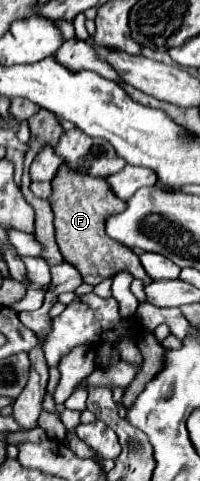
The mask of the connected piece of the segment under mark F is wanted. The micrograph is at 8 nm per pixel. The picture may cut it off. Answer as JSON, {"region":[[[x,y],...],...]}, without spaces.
{"region":[[[66,163],[60,165],[56,177],[52,179],[52,193],[48,197],[54,211],[54,227],[56,227],[56,243],[60,247],[62,257],[72,263],[80,273],[84,283],[98,285],[102,279],[116,275],[118,271],[130,271],[134,277],[142,279],[148,285],[152,279],[144,271],[138,255],[120,241],[114,241],[106,235],[104,221],[112,213],[120,213],[126,203],[114,195],[108,181],[104,177],[82,175],[70,169]]]}

